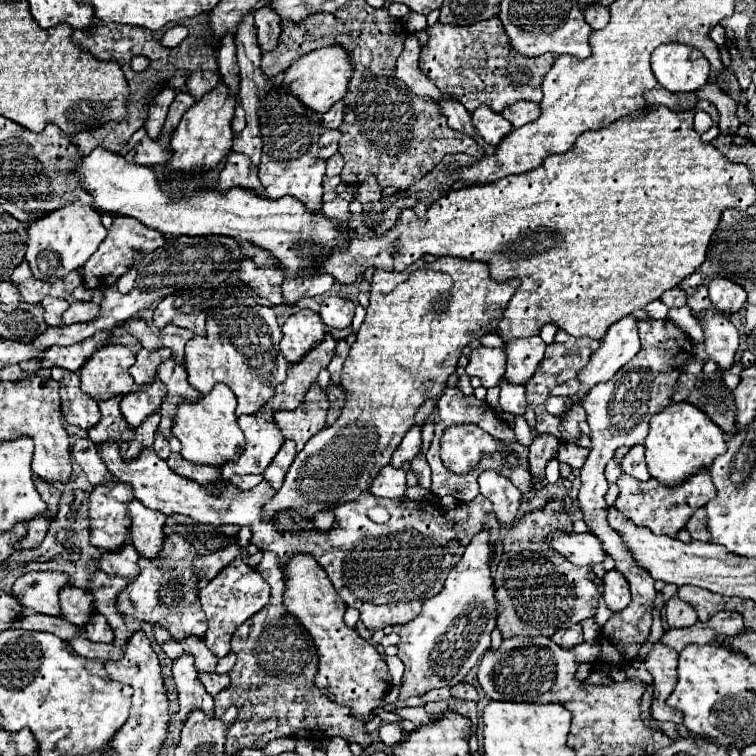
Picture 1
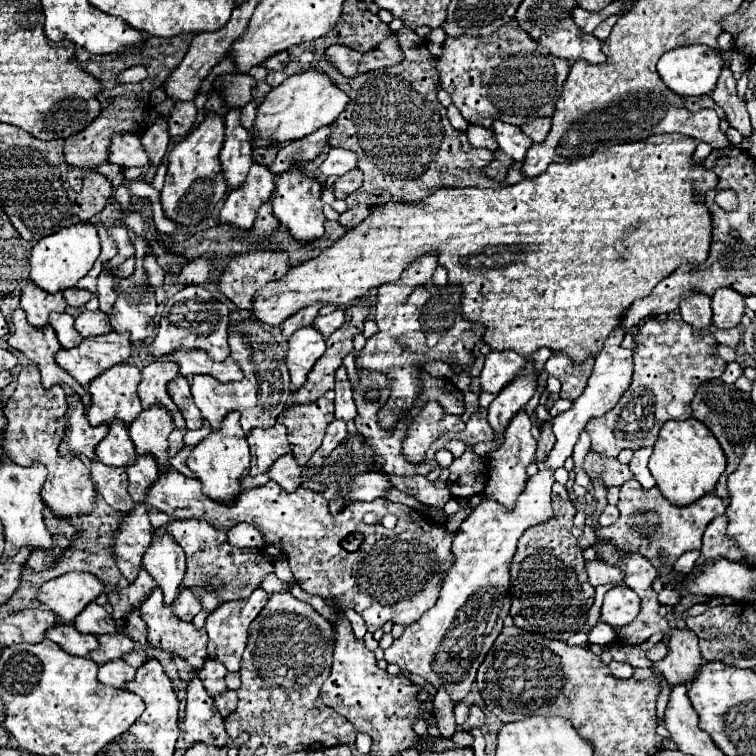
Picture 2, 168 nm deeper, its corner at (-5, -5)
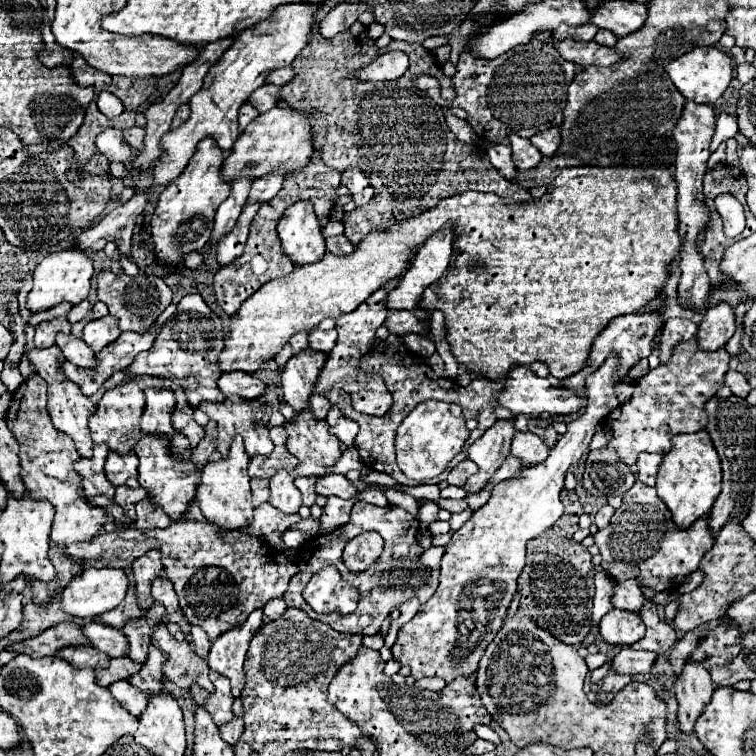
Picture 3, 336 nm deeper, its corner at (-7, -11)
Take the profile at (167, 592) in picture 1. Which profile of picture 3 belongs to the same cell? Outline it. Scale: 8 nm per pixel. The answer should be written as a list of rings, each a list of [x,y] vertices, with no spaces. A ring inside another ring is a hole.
[[[165,623],[153,627],[153,641],[165,653],[165,677],[179,685],[181,689],[191,689],[191,685],[201,685],[207,691],[213,691],[213,683],[209,679],[207,663],[197,657],[193,645],[187,641],[175,641]]]

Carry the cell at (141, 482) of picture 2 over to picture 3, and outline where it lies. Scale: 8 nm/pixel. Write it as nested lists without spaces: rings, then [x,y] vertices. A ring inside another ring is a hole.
[[[149,497],[143,499],[139,505],[137,505],[137,519],[135,519],[135,527],[139,531],[149,531],[149,529],[165,529],[169,527],[171,519],[165,517],[163,511],[159,511],[151,501]]]

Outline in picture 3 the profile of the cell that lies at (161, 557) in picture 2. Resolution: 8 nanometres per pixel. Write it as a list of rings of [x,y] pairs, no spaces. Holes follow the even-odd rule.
[[[161,577],[161,579],[155,579],[153,583],[153,589],[151,589],[151,595],[157,603],[161,603],[167,611],[167,621],[175,621],[179,623],[181,631],[185,633],[185,641],[193,643],[193,637],[191,637],[191,625],[187,623],[187,619],[183,617],[183,611],[179,607],[179,601],[177,601],[177,595],[175,595],[175,589],[173,585],[169,583],[169,579]]]

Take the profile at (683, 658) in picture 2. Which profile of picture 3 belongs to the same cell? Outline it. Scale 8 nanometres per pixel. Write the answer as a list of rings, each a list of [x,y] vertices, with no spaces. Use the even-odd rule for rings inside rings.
[[[685,663],[683,675],[675,681],[675,695],[679,701],[679,727],[683,733],[691,735],[697,717],[701,717],[705,703],[709,703],[713,695],[713,681],[709,671],[701,667],[701,663]]]

